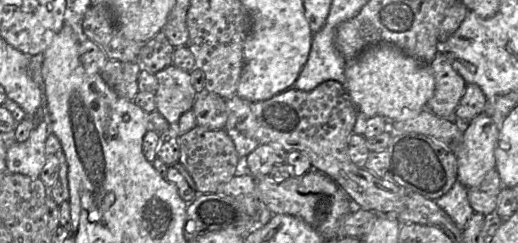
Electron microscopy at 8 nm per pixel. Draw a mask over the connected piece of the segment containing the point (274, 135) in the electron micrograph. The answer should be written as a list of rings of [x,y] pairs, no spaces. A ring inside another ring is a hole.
[[[328,80],[321,83],[320,85],[318,85],[316,88],[314,88],[311,91],[296,90],[292,87],[284,92],[281,92],[273,96],[272,98],[268,100],[258,101],[258,102],[248,101],[235,95],[226,100],[226,105],[227,105],[228,117],[227,117],[227,121],[226,121],[224,129],[227,132],[227,134],[230,136],[230,138],[232,139],[235,145],[236,151],[240,158],[246,159],[246,157],[254,149],[264,144],[272,144],[272,145],[280,146],[287,152],[293,151],[293,150],[301,151],[301,152],[304,152],[309,157],[313,169],[316,169],[328,175],[343,189],[343,191],[347,194],[347,196],[353,202],[355,208],[361,208],[364,210],[374,211],[375,213],[379,215],[397,215],[399,212],[401,212],[404,209],[404,193],[406,189],[400,187],[389,178],[379,178],[378,176],[374,175],[372,172],[366,170],[365,168],[357,167],[351,161],[348,155],[348,140],[349,140],[349,137],[353,133],[353,129],[357,120],[358,110],[356,106],[354,105],[354,103],[352,102],[352,100],[350,99],[345,87],[341,83],[334,80]]]

